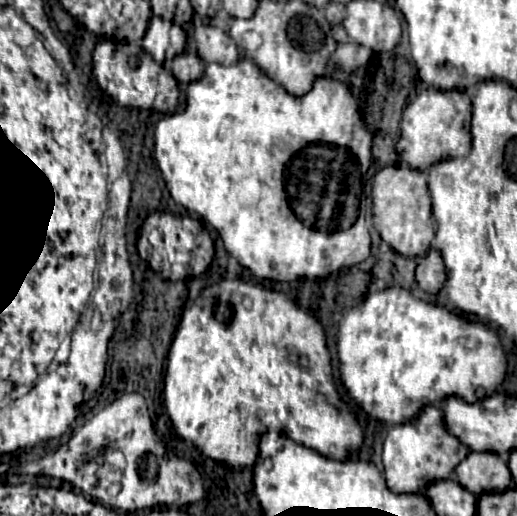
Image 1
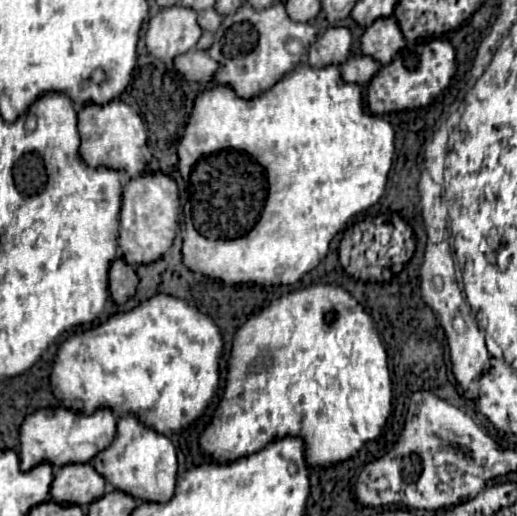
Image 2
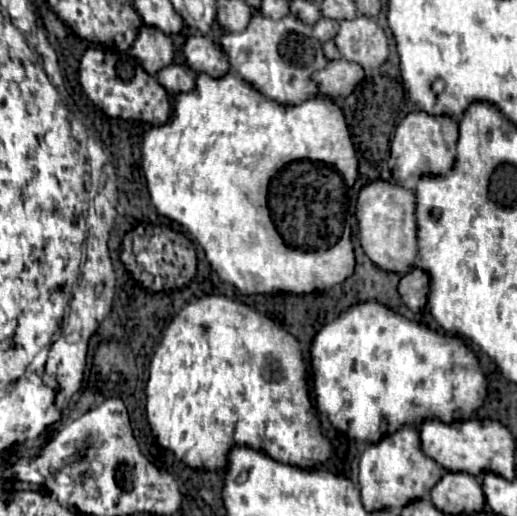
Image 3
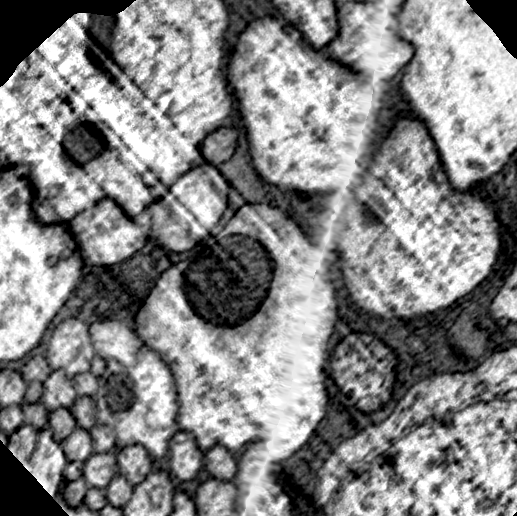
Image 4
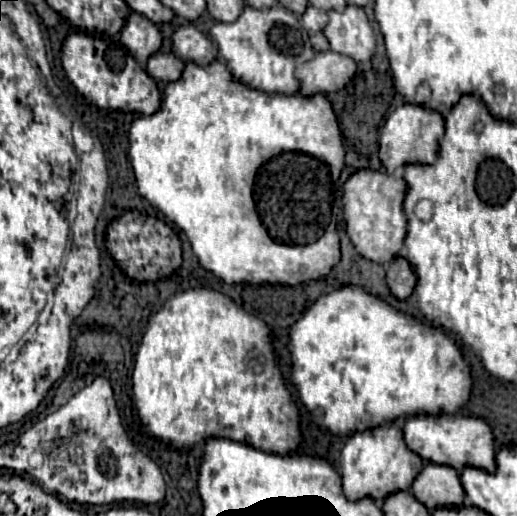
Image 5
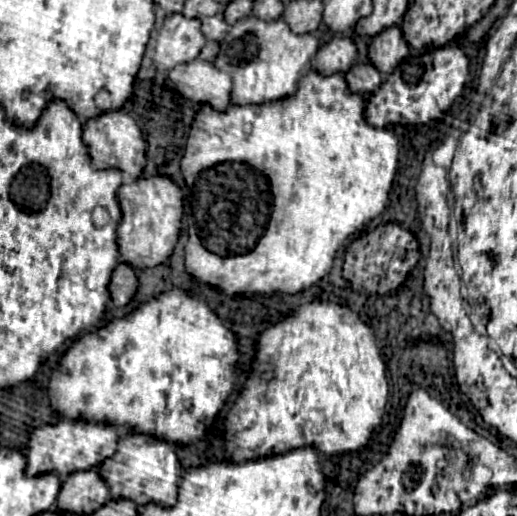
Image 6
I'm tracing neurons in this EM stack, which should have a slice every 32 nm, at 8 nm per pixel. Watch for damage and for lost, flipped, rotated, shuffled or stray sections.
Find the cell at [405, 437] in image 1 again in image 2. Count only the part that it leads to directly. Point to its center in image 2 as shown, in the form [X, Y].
[141, 462]

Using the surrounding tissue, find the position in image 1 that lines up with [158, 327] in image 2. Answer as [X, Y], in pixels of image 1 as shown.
[396, 318]

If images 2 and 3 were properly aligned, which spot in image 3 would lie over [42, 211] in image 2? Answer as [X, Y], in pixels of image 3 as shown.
[493, 221]

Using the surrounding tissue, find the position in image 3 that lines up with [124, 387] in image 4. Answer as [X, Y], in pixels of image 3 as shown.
[297, 56]

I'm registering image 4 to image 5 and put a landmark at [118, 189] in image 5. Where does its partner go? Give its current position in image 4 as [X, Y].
[338, 429]

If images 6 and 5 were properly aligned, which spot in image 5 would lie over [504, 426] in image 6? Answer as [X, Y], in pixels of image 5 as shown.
[16, 411]

